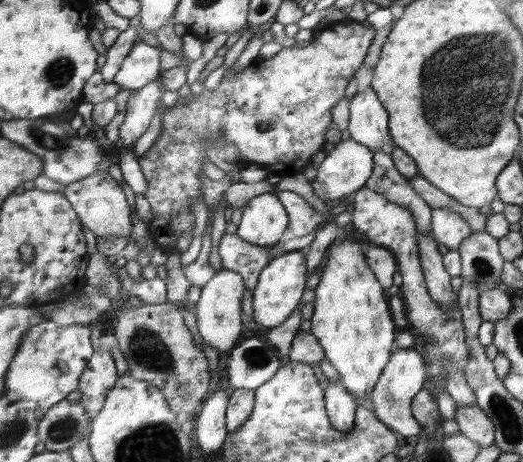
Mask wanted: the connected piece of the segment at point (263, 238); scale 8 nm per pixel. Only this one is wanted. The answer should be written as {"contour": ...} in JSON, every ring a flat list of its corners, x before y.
{"contour":[[260,194,245,206,236,235,262,247,275,246,287,224,290,224,287,213,276,194]]}

